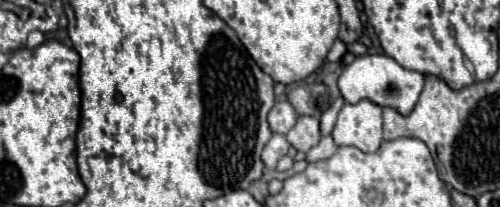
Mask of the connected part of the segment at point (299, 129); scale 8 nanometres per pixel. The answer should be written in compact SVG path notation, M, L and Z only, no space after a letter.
M299 116L297 124L293 126L293 130L289 130L289 134L287 134L287 142L291 146L295 146L299 152L307 152L319 140L321 140L319 120L317 118L309 118L309 116Z

